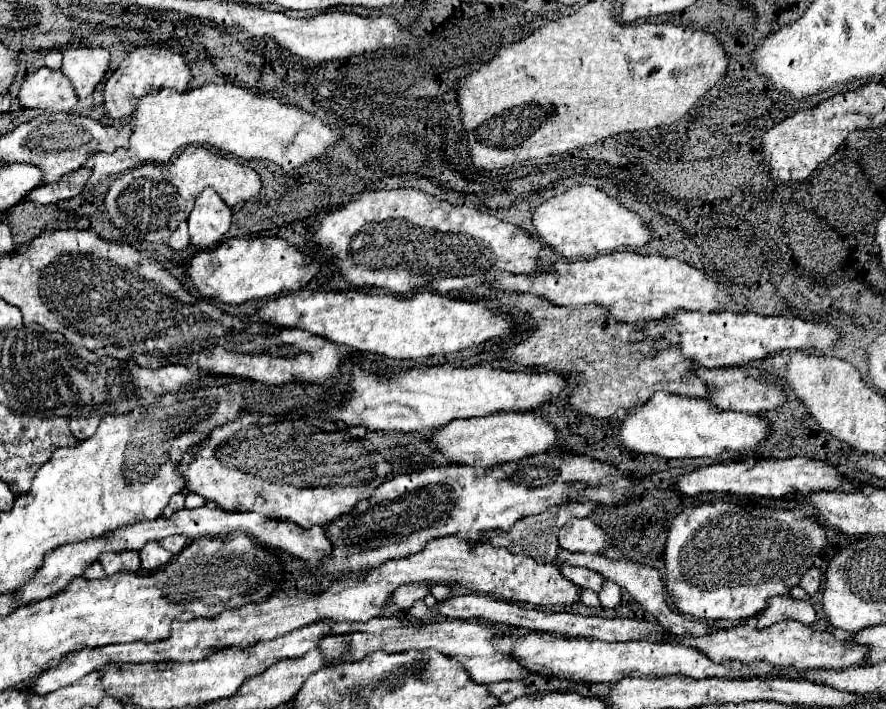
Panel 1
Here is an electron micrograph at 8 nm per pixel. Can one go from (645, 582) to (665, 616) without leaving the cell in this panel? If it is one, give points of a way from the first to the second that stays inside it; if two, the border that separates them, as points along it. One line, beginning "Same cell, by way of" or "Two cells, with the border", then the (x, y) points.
Same cell, by way of (651, 599)

